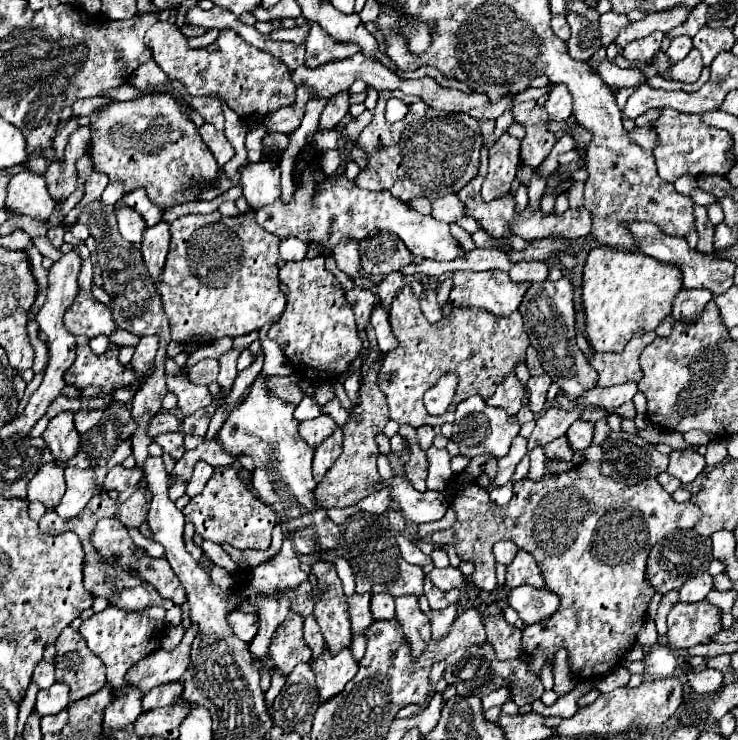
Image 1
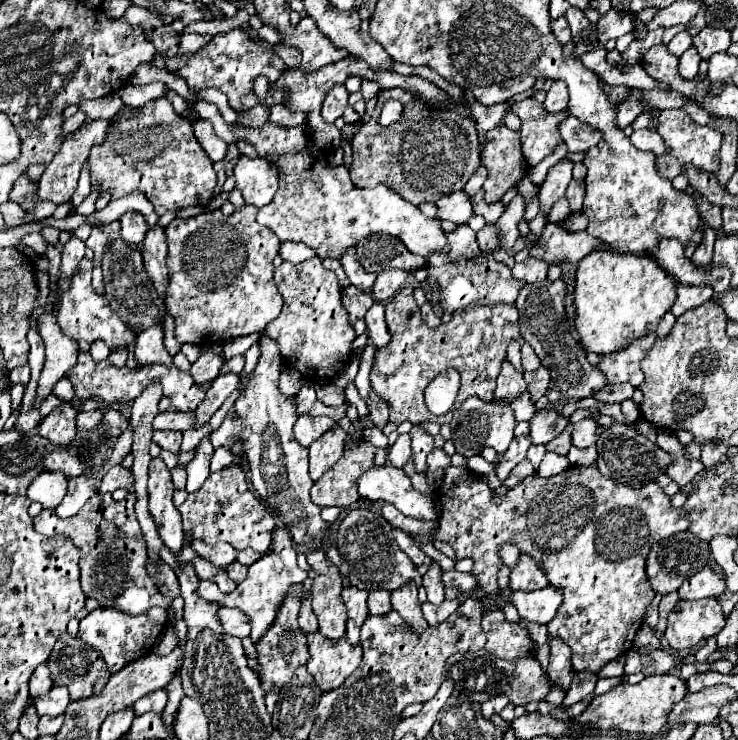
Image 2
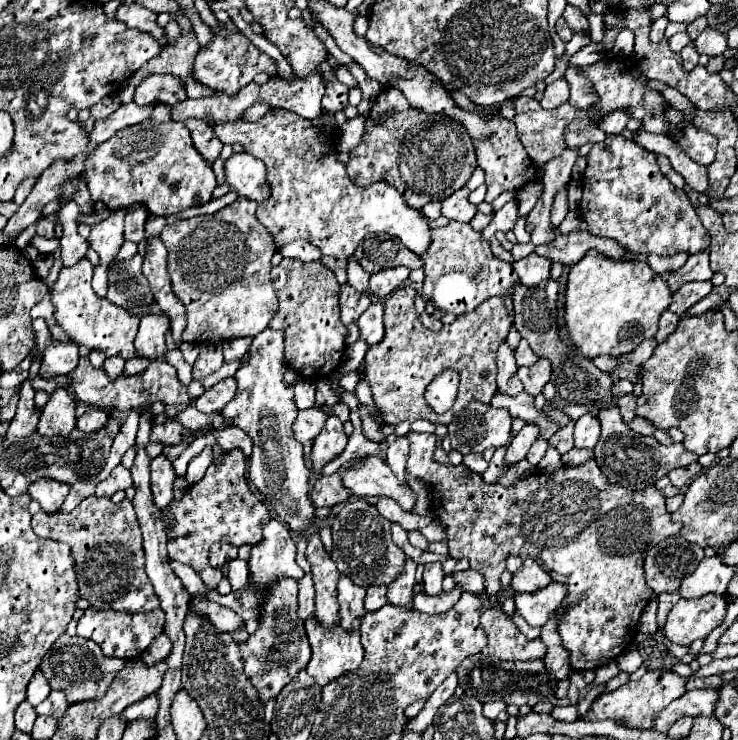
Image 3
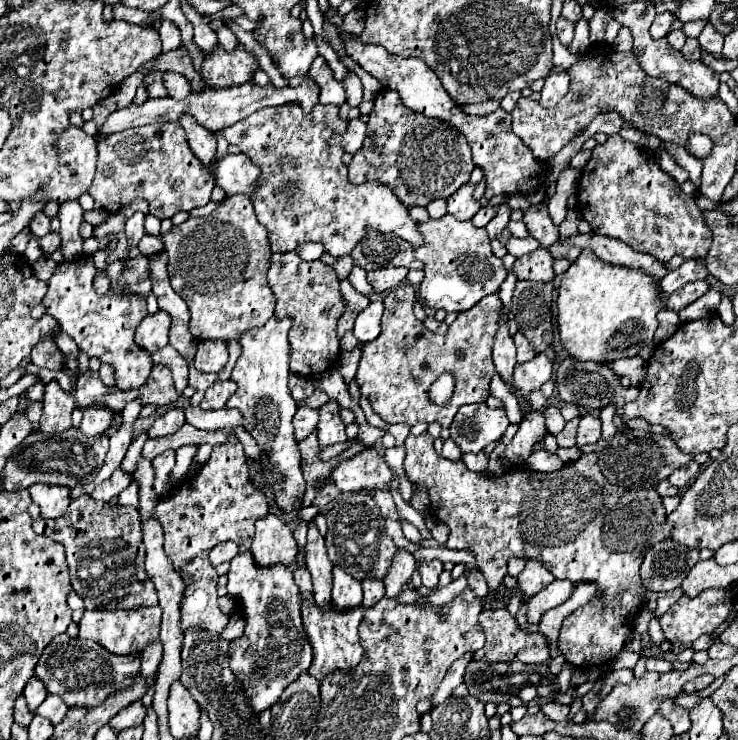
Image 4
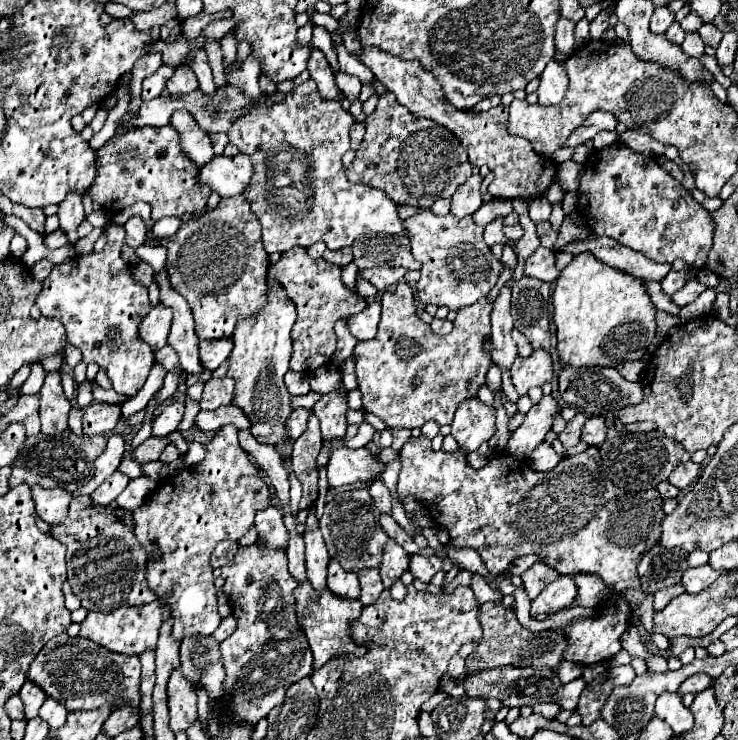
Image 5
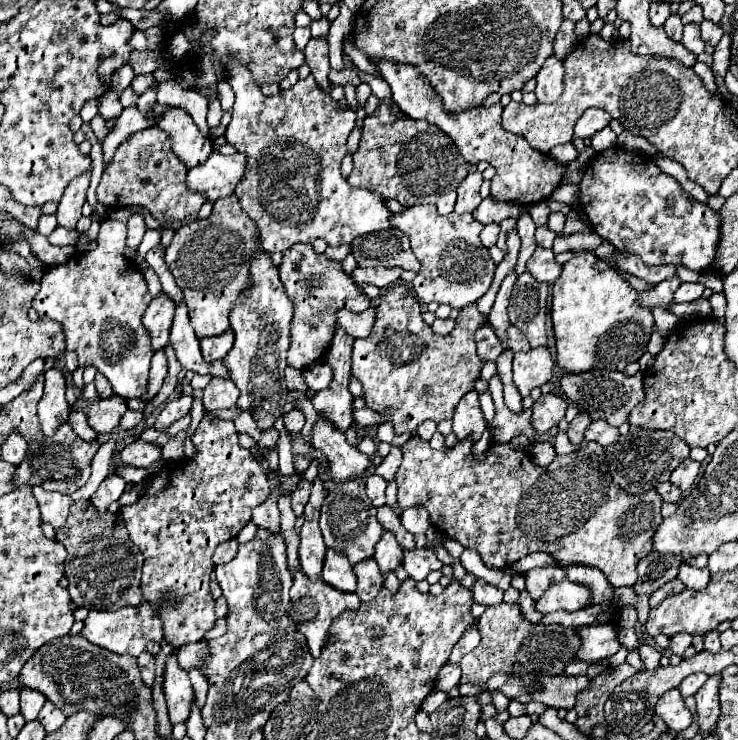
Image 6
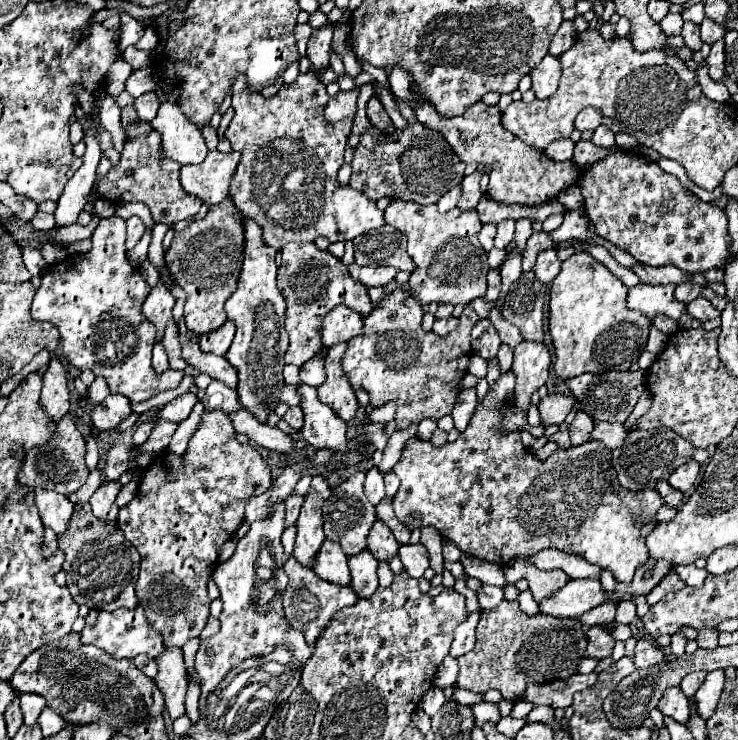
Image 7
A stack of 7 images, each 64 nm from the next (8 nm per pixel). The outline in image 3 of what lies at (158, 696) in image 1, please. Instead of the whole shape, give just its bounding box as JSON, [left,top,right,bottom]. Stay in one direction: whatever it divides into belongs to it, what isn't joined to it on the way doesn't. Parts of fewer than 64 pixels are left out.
[120,694,158,724]

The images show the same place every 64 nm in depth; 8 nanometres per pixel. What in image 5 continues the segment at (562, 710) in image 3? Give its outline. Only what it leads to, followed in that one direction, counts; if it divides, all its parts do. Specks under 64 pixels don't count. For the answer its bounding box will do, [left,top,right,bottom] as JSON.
[534,702,562,718]

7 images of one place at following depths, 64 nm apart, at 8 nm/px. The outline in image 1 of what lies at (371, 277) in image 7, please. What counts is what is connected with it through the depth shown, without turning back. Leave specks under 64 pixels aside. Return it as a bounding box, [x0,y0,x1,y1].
[376,272,404,310]

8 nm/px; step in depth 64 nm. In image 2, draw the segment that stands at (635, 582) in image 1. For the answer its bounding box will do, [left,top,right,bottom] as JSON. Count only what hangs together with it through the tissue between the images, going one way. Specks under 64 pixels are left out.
[434,462,688,672]

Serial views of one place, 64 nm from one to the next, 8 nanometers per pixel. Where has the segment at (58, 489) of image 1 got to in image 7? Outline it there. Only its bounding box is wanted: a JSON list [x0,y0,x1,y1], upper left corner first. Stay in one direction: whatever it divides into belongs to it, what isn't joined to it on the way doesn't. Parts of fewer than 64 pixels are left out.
[36,488,74,536]

